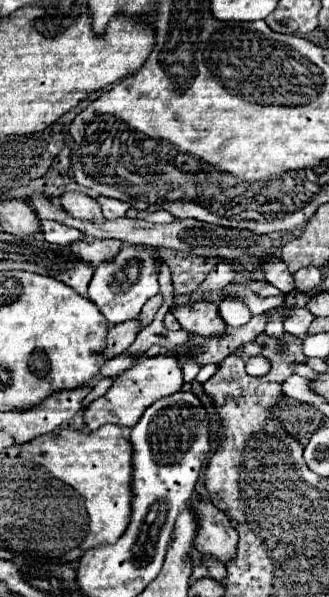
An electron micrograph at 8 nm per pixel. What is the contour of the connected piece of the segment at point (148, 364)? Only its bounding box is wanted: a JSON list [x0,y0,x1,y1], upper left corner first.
[84,354,184,430]

